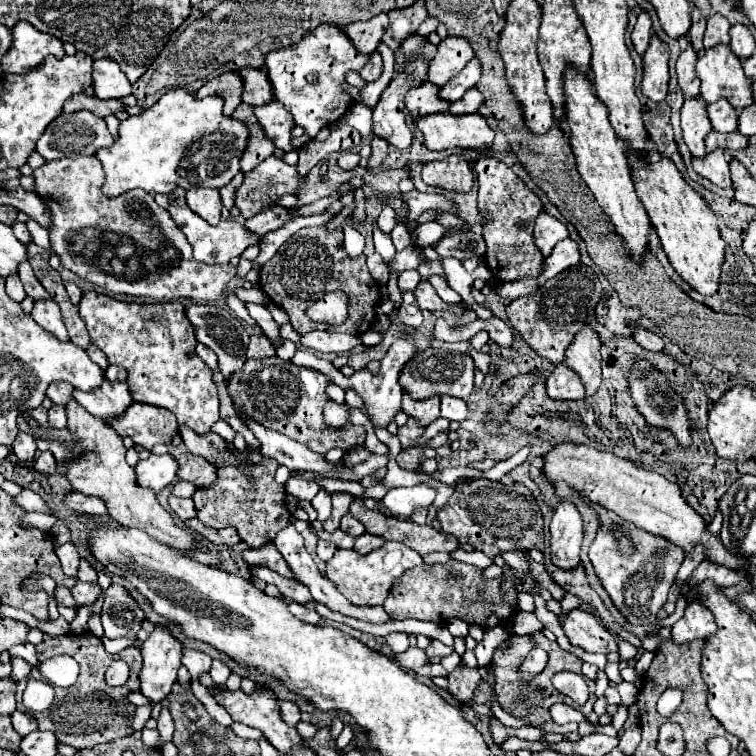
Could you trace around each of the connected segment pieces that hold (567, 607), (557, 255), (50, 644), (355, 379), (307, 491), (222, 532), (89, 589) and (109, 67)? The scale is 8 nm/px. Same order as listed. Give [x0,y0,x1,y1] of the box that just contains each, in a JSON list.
[[557,594,581,620],[537,238,579,286],[31,632,141,750],[291,336,415,428],[285,472,321,500],[185,518,239,546],[71,580,101,608],[93,60,131,98]]

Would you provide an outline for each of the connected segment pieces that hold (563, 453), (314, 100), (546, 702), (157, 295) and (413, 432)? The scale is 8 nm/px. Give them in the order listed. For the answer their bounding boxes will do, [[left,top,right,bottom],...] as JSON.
[[545,442,743,568],[265,24,369,138],[493,632,579,724],[33,156,231,302],[397,420,423,448]]

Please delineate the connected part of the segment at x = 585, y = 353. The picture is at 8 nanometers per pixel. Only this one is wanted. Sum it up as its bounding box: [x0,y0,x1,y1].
[565,326,601,398]

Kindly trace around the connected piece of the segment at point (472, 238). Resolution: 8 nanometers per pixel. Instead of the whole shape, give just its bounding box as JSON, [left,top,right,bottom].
[433,230,485,258]

